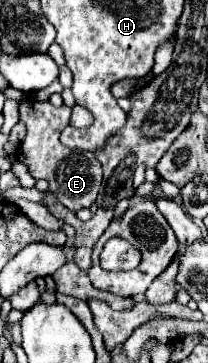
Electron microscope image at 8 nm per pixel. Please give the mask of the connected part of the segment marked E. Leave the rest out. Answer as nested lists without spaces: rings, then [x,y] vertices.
[[[26,99],[20,103],[20,121],[26,125],[26,137],[16,151],[16,159],[28,167],[34,179],[50,181],[50,191],[64,207],[70,211],[90,209],[102,185],[102,167],[92,153],[70,151],[60,143],[60,133],[70,123],[70,107],[54,107],[50,101]]]

